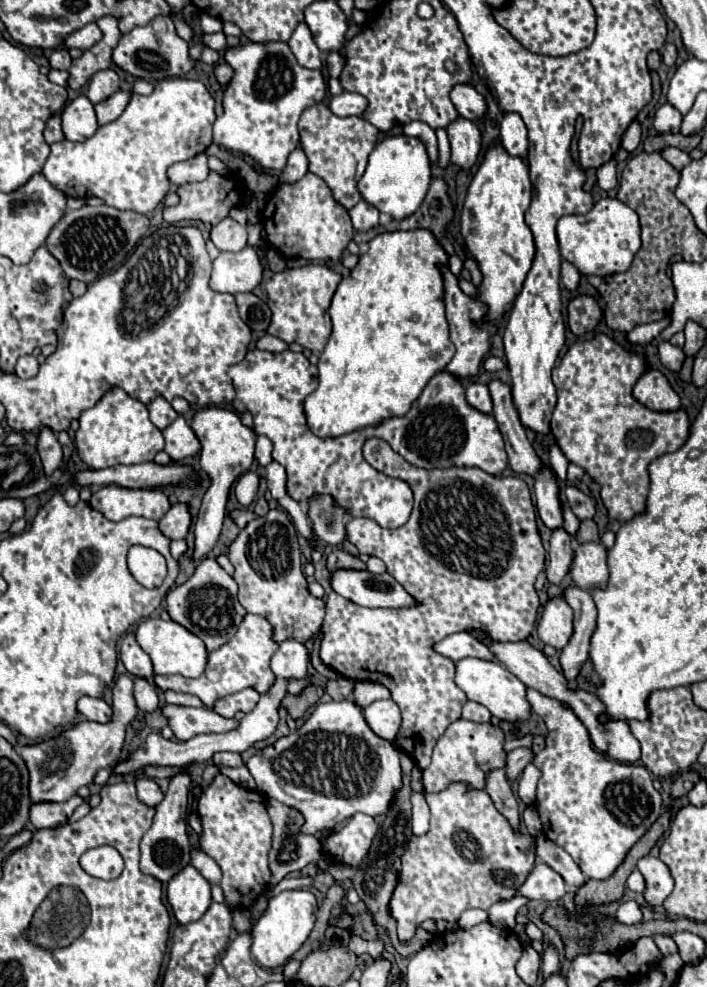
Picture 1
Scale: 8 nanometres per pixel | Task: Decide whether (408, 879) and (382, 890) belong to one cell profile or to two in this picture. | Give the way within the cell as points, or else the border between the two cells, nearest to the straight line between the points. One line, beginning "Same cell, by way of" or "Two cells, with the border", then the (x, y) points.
Two cells, with the border (397, 875), (398, 884), (393, 892), (389, 910), (392, 917), (396, 919), (399, 938), (403, 942), (410, 940), (414, 936), (415, 930), (421, 926)

